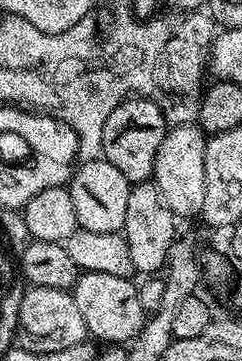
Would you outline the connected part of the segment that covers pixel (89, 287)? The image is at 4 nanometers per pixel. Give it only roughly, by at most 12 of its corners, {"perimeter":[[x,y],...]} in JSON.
{"perimeter":[[83,272],[72,295],[87,333],[129,345],[148,313],[131,277]]}

